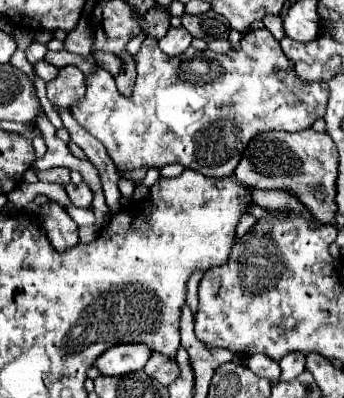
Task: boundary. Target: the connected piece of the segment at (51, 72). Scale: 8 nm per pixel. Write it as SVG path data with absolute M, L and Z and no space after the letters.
M41 60L41 62L37 62L35 64L35 72L37 72L37 76L39 78L43 78L45 82L49 82L49 80L53 80L55 76L57 76L57 68L53 66L53 64L49 64L49 62L45 62L45 60Z

